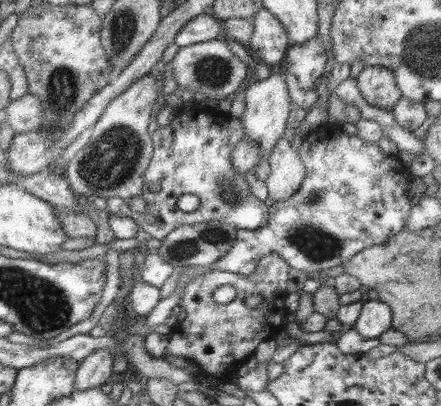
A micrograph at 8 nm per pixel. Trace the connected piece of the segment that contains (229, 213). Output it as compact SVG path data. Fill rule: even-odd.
M195 102L187 111L179 109L169 125L157 127L157 130L151 135L153 154L143 173L143 186L140 193L140 196L146 201L146 210L138 214L129 209L126 200L109 198L105 200L104 216L113 214L131 218L138 228L149 234L152 244L163 242L165 236L179 225L219 220L236 230L255 230L263 227L269 219L269 207L251 194L249 185L245 181L246 173L235 173L235 169L231 165L231 152L242 138L241 118L236 119L227 114L220 114L217 109L199 105L199 102ZM153 184L160 187L159 192L155 194L149 192L149 186ZM183 193L192 193L198 197L199 206L196 210L183 212L177 208L175 202L177 197Z

